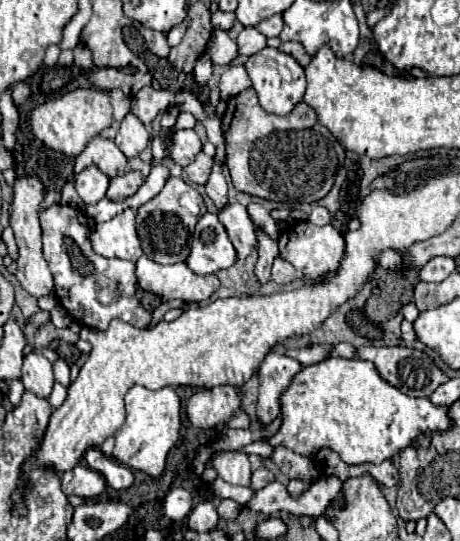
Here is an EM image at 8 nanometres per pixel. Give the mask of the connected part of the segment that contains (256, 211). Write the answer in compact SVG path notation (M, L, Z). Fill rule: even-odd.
M250 202L246 208L248 208L248 214L250 214L252 222L254 222L256 226L260 226L268 236L274 236L274 240L278 240L280 230L278 230L276 222L270 218L268 210L266 210L262 204L256 204L256 202Z

